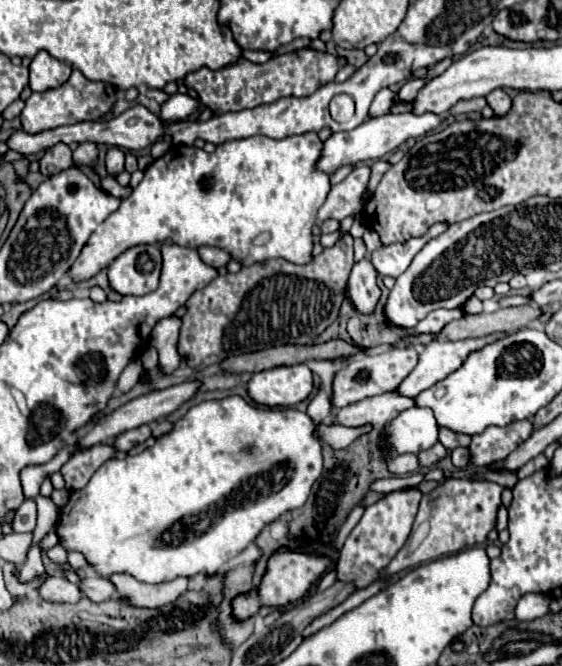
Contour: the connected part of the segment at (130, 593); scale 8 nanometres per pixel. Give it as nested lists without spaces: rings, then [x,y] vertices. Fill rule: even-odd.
[[[113,574],[109,580],[113,580],[113,586],[117,588],[117,598],[129,600],[129,604],[137,604],[137,608],[161,608],[171,604],[177,596],[183,596],[189,586],[189,578],[177,578],[157,586],[141,584],[125,574]]]

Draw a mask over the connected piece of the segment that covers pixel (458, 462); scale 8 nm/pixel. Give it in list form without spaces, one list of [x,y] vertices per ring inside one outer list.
[[[455,448],[455,450],[451,452],[451,462],[453,462],[453,466],[455,466],[457,470],[467,468],[467,464],[469,464],[469,450],[467,450],[467,448]]]

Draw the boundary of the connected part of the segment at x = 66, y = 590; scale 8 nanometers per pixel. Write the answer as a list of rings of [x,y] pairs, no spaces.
[[[47,576],[37,592],[47,602],[77,602],[81,598],[81,590],[63,576]]]

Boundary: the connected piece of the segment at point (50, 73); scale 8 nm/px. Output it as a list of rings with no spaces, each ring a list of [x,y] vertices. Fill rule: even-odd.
[[[41,50],[31,66],[29,66],[29,72],[31,72],[31,78],[29,78],[29,86],[33,92],[45,92],[45,90],[51,90],[51,88],[57,88],[61,84],[65,84],[65,80],[69,80],[71,76],[71,66],[49,56],[45,50]]]

